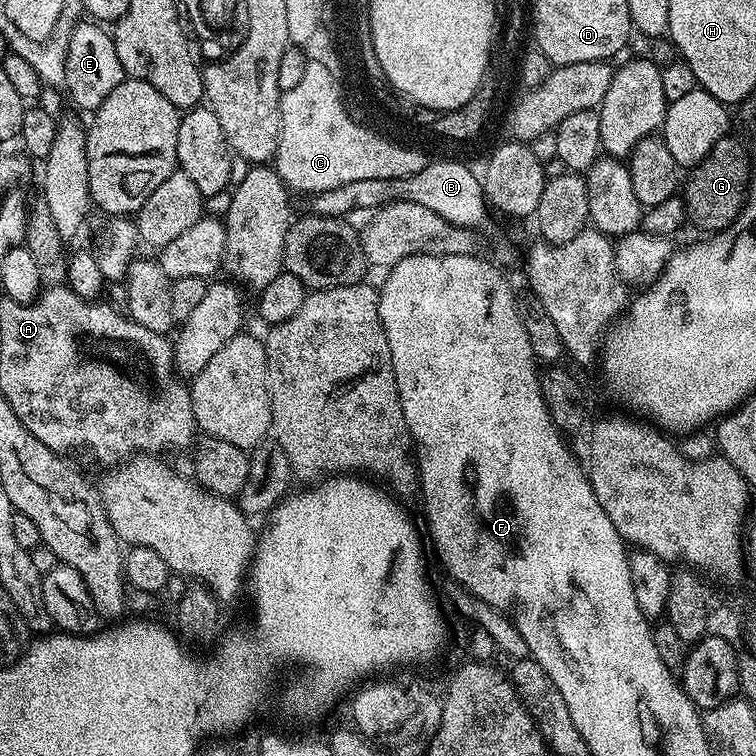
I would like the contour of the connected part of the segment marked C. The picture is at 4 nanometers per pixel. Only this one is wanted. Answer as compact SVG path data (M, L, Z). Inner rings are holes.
M310 58L302 79L293 89L281 93L279 102L280 138L276 147L274 167L291 191L308 192L313 196L322 191L344 187L350 182L368 179L398 179L410 177L424 170L432 161L426 153L410 148L408 144L392 143L389 138L376 134L353 119L345 106L341 81L320 60Z

